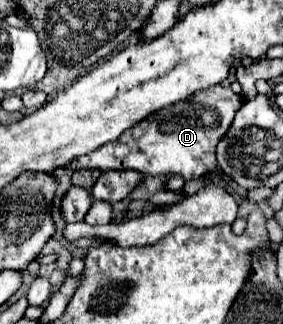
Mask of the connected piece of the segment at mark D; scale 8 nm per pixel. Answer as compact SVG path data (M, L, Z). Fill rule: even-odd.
M215 86L195 96L173 104L171 108L161 108L159 112L147 116L119 136L119 140L111 144L103 144L95 152L87 156L79 156L79 160L71 160L71 164L63 166L69 172L77 170L137 170L141 174L159 176L159 174L181 174L185 180L199 178L217 166L215 146L229 130L235 112L243 104L243 96L235 94L231 88Z

